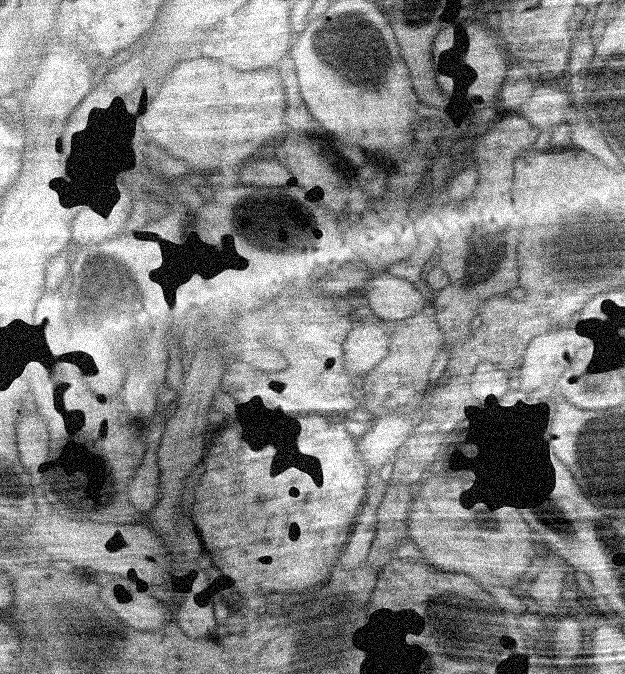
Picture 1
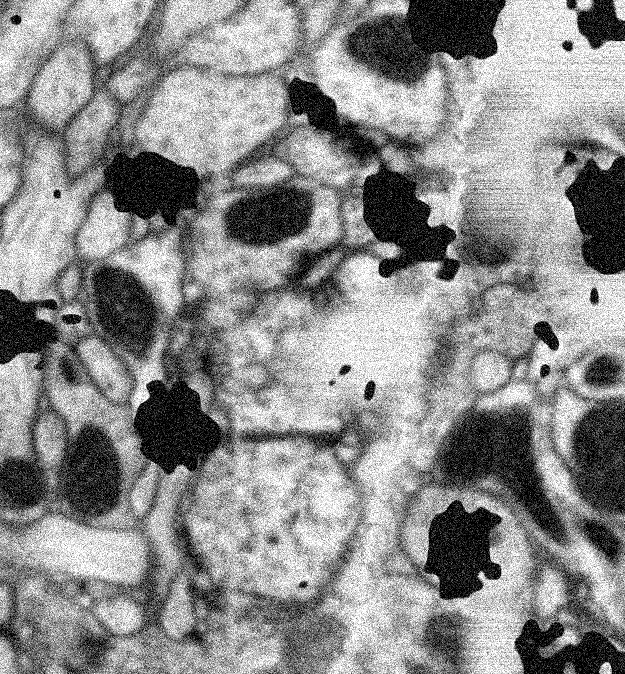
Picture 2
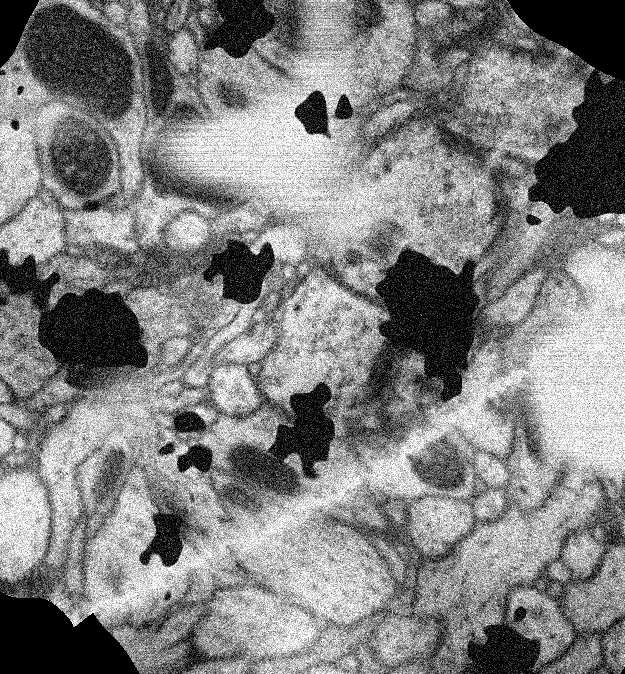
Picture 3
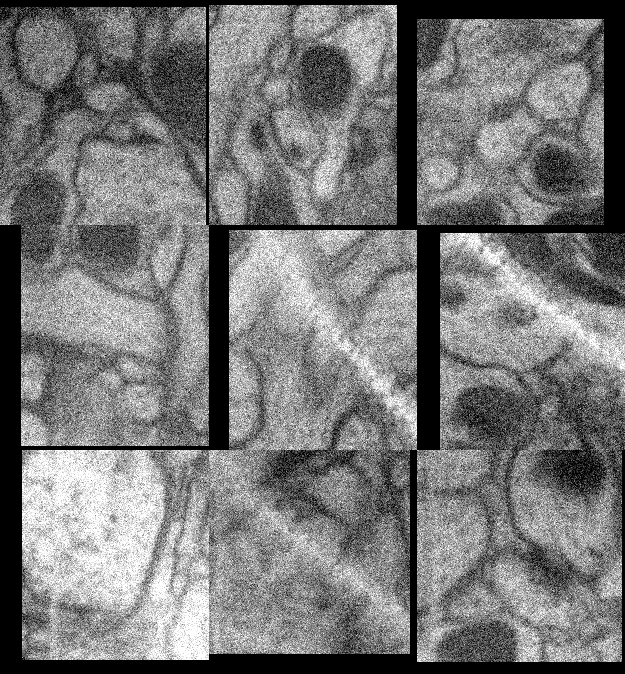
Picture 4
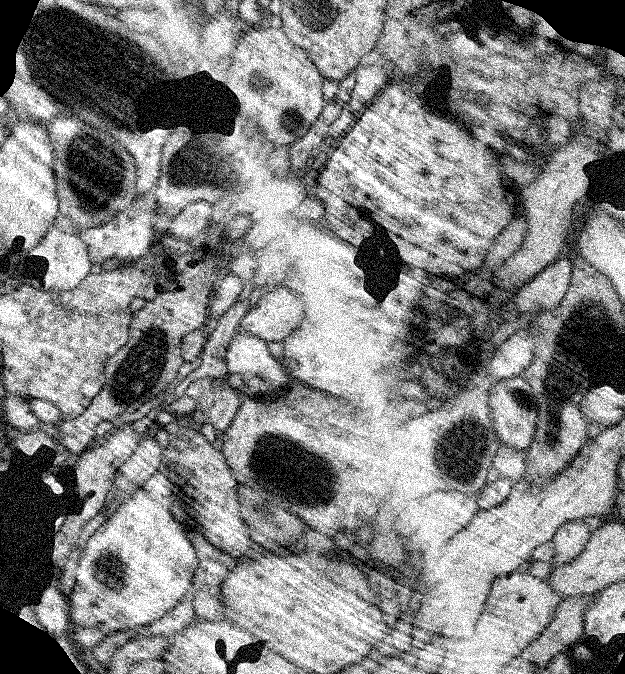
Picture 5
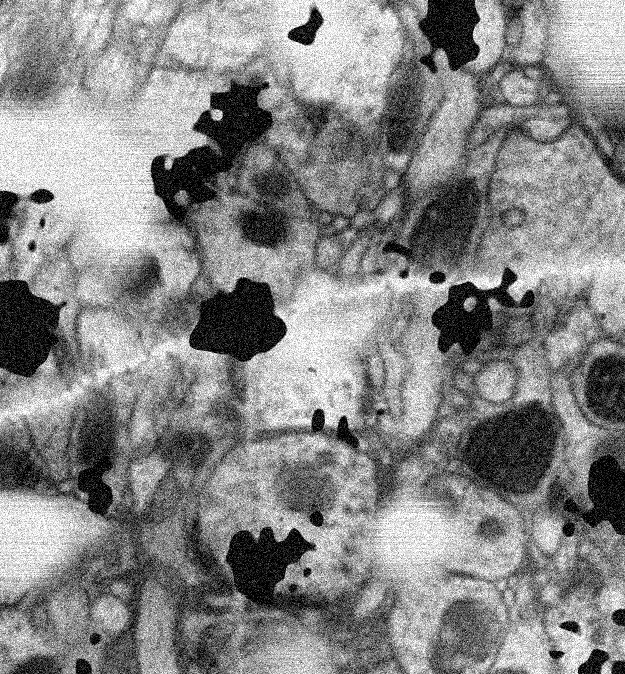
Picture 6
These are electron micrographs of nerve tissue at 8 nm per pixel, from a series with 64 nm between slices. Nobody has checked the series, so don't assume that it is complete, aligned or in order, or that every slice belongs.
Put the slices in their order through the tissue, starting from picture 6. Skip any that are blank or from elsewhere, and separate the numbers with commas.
6, 3, 5, 4, 2, 1

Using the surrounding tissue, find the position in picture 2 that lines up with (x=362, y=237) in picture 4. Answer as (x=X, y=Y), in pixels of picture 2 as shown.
(x=142, y=36)

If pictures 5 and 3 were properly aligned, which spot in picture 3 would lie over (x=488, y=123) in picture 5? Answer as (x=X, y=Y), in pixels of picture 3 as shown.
(x=499, y=146)

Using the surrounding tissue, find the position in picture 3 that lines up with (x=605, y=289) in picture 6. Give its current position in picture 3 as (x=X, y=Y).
(x=41, y=246)

